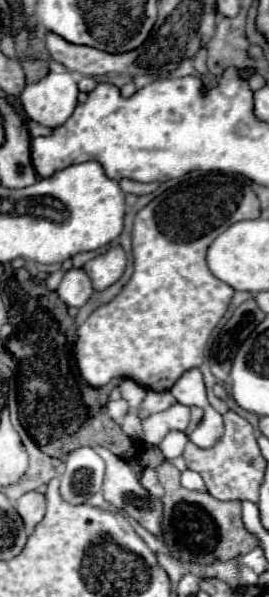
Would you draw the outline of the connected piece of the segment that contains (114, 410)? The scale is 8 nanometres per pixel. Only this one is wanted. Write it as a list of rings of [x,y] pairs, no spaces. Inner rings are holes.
[[[122,398],[116,400],[116,402],[108,402],[108,404],[106,404],[106,412],[108,412],[110,418],[114,418],[114,420],[118,422],[120,418],[126,416],[126,412],[128,412],[128,404],[126,404]]]

